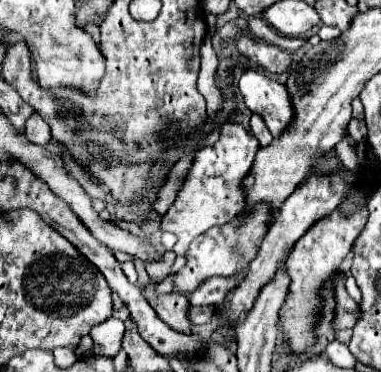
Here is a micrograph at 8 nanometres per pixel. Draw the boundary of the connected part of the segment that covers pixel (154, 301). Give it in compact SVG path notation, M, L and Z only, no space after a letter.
M153 283L143 291L143 295L149 301L149 305L155 309L155 313L161 317L161 321L167 323L173 331L187 333L187 335L193 333L193 325L187 317L187 311L189 311L189 297L187 295L181 295L181 293L157 295Z

